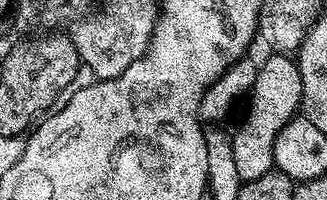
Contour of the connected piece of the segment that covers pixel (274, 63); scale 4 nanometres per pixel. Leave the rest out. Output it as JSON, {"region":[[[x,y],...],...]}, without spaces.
{"region":[[[269,54],[257,68],[255,85],[248,97],[250,107],[244,115],[244,121],[231,136],[234,164],[242,183],[258,179],[275,168],[274,140],[281,133],[282,127],[297,114],[303,98],[299,64],[287,54]]]}

